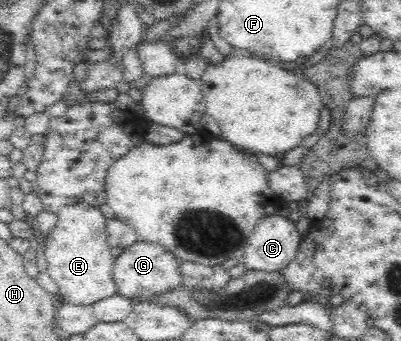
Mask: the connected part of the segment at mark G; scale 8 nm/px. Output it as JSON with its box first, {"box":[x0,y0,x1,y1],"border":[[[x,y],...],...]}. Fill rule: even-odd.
{"box":[113,240,183,303],"border":[[[137,240],[132,246],[127,246],[113,264],[113,279],[117,286],[118,294],[140,303],[148,296],[164,294],[176,286],[183,284],[180,270],[180,261],[170,250],[157,243]]]}

